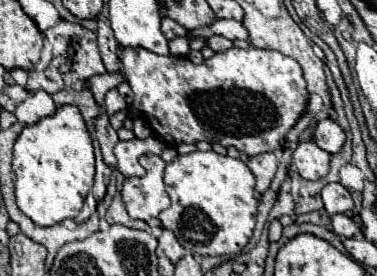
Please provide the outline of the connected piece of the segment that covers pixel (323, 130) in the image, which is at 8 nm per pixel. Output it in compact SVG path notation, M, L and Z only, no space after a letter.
M321 119L315 127L315 143L327 153L337 153L345 143L345 133L333 119Z

